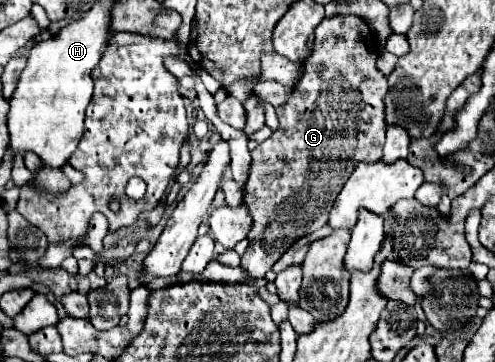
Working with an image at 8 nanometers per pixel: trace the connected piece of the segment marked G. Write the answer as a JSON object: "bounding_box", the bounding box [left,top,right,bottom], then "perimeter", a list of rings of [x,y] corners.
{"bounding_box":[242,17,388,265],"perimeter":[[[330,17],[316,27],[312,55],[304,61],[304,73],[290,99],[276,109],[280,127],[270,139],[252,151],[252,167],[244,203],[250,205],[254,223],[248,235],[250,247],[242,255],[242,265],[274,265],[274,261],[278,261],[298,237],[310,235],[328,223],[334,201],[356,165],[354,161],[344,159],[344,155],[354,155],[358,159],[382,157],[386,133],[384,97],[388,93],[388,83],[386,77],[376,69],[376,59],[378,47],[364,19]]]}

